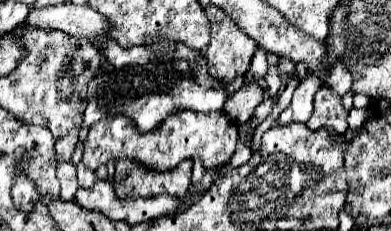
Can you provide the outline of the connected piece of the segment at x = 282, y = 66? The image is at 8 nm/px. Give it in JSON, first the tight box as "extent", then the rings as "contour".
{"extent":[277,58,297,86],"contour":[[[279,58],[277,70],[279,70],[279,76],[281,76],[283,86],[285,86],[291,78],[297,78],[297,74],[295,74],[295,62],[289,60],[289,58]]]}

